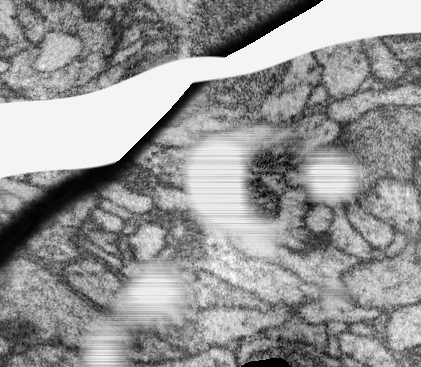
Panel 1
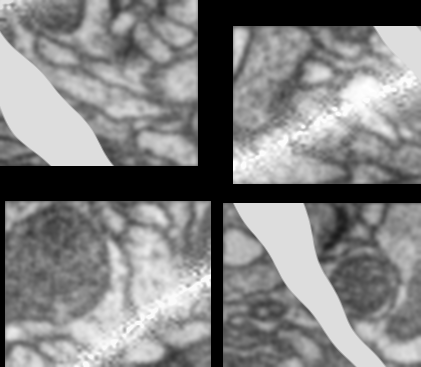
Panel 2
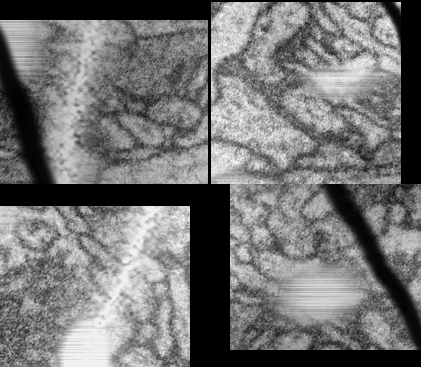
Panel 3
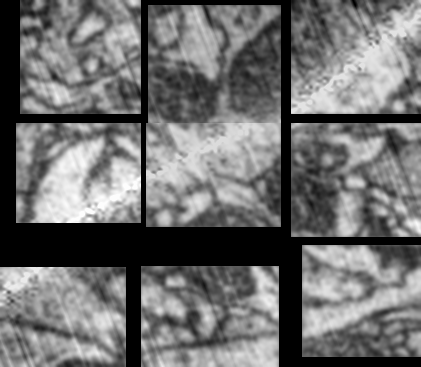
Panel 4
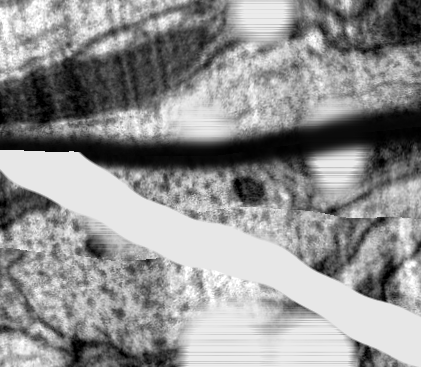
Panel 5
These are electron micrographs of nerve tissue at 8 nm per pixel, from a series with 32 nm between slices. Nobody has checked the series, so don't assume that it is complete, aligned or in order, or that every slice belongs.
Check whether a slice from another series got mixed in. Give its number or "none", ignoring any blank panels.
5

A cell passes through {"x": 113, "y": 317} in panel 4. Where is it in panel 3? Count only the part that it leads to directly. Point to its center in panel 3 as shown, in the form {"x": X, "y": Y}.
{"x": 242, "y": 116}

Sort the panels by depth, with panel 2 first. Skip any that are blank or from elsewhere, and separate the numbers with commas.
2, 1, 3, 4

